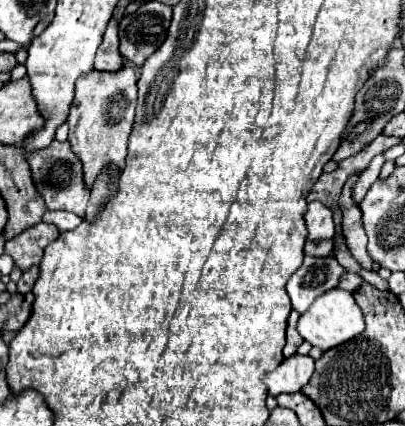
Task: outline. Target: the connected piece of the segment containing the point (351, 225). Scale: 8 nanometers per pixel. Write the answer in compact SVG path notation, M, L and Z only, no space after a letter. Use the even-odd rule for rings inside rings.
M361 173L351 175L349 183L345 183L343 191L341 191L341 213L343 213L343 237L347 241L347 247L351 251L351 255L365 267L371 269L373 261L367 255L367 235L361 227L361 209L359 205L353 201L353 185L357 183Z

